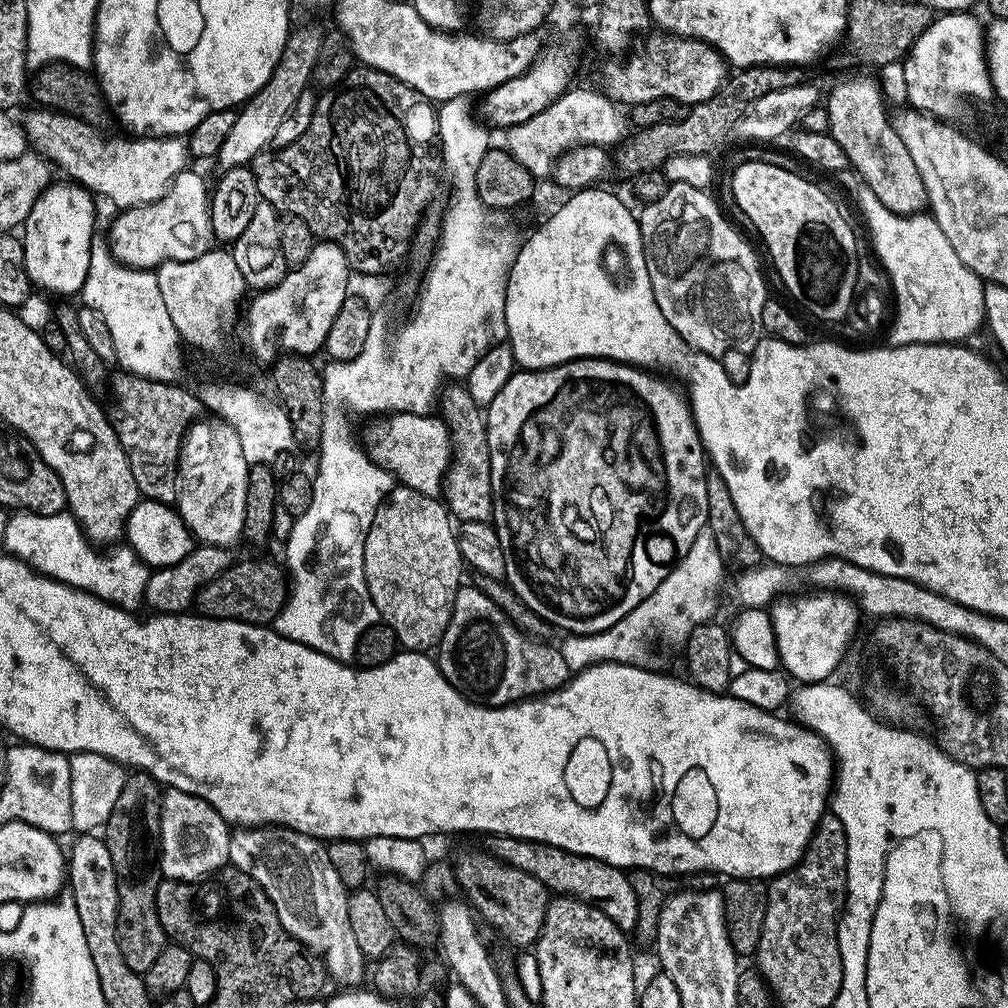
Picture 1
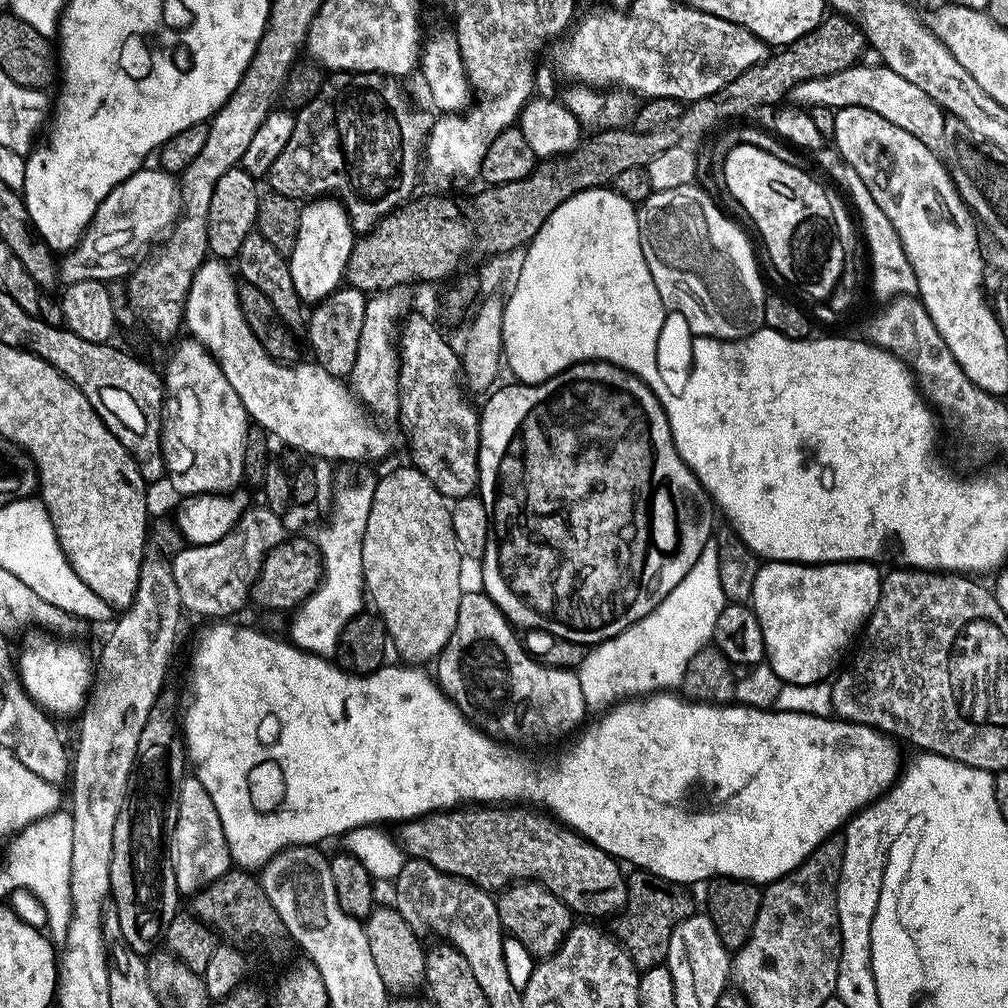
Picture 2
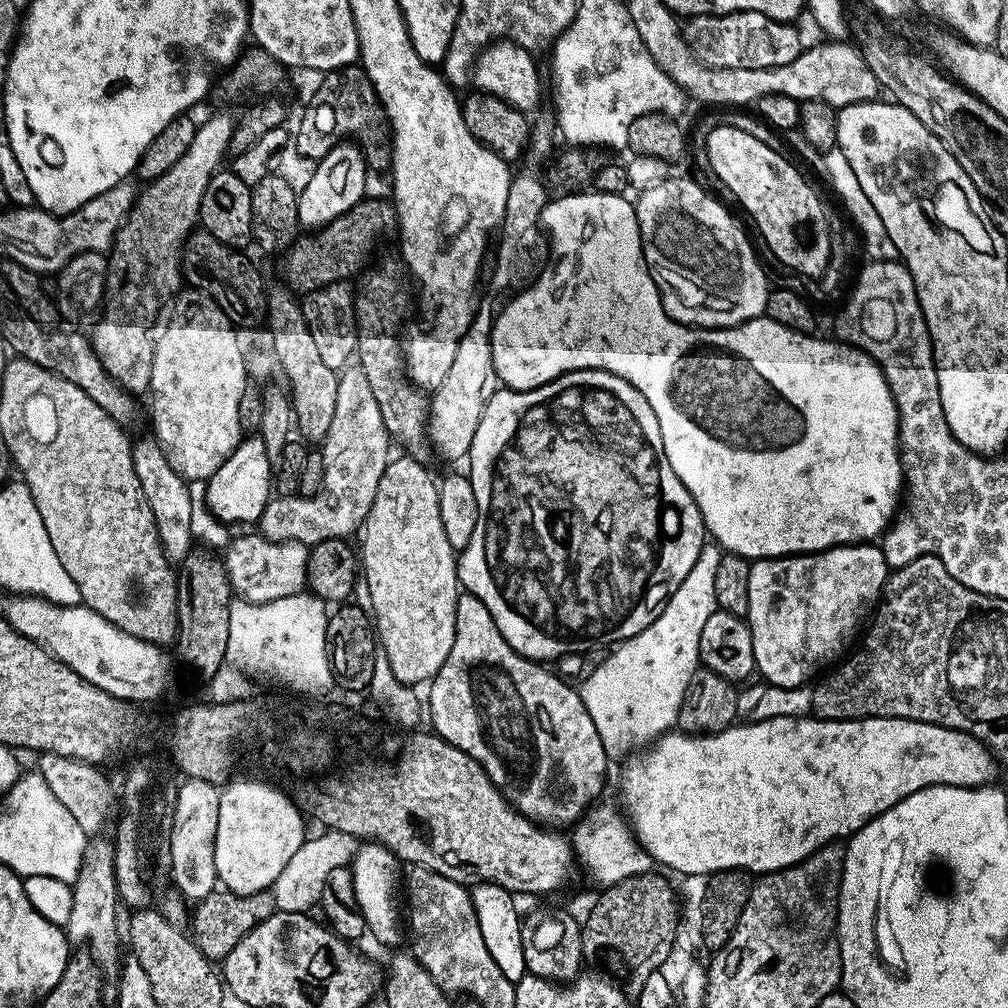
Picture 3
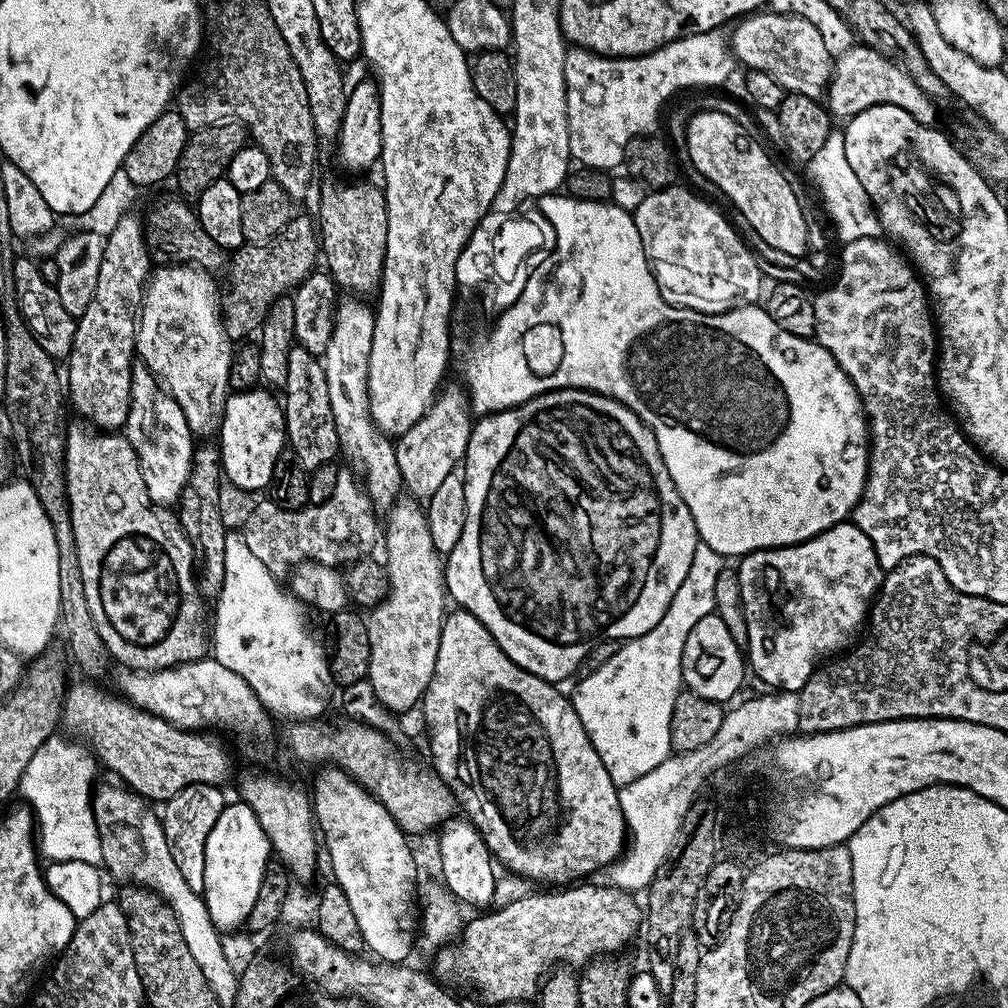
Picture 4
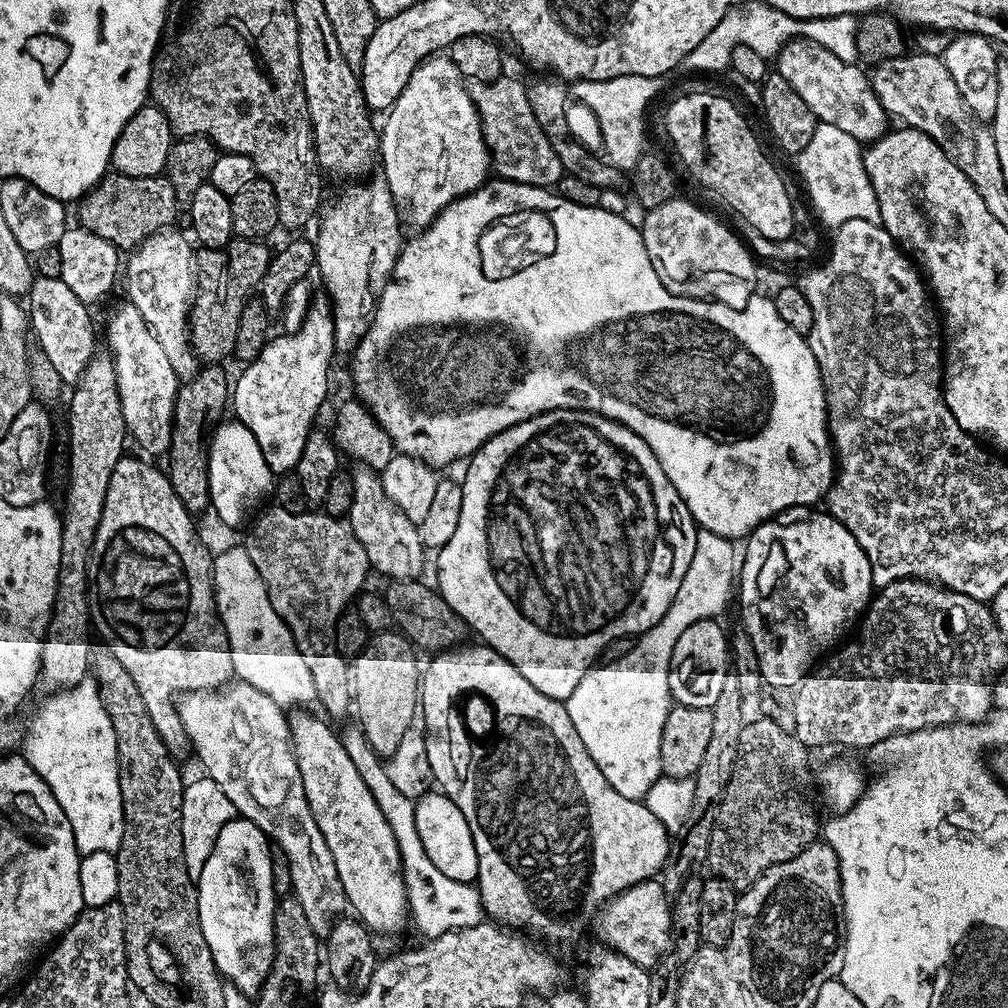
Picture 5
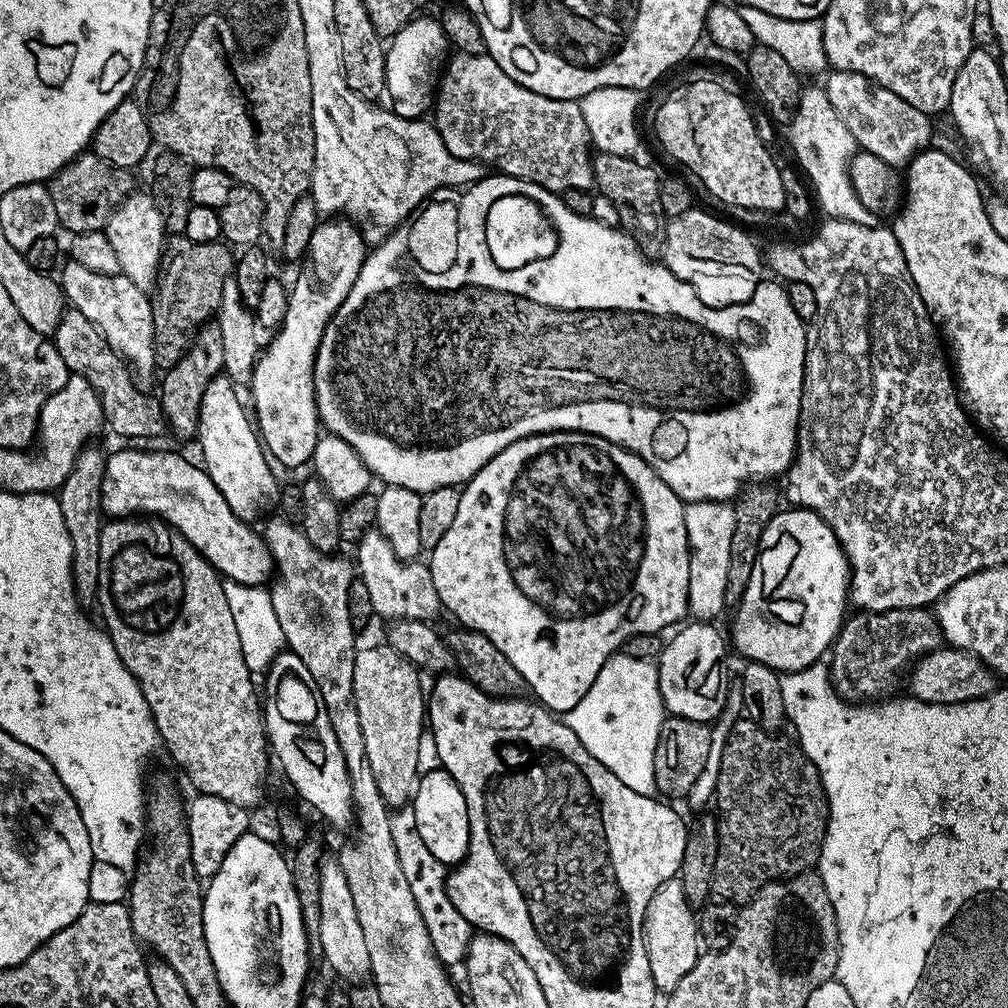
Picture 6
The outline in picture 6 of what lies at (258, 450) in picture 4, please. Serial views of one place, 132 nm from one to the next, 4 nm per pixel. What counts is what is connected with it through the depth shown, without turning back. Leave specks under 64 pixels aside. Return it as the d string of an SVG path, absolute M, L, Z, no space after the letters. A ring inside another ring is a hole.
M328 218L319 224L314 238L310 238L304 269L288 293L286 318L256 361L250 385L251 411L267 455L277 465L300 468L312 459L316 441L322 435L314 394L316 351L330 318L346 302L346 294L350 294L350 286L354 286L362 270L365 255L366 245L357 225L344 218Z

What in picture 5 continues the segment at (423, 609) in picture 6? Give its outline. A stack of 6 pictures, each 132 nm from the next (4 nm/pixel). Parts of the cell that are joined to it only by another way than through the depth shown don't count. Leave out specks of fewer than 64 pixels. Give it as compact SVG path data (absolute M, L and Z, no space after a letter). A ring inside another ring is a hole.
M363 466L357 467L357 469L357 472L353 471L351 473L353 502L346 515L347 523L353 528L354 534L357 535L358 542L360 542L363 549L366 550L366 557L369 558L371 567L375 569L375 571L377 568L382 575L388 576L387 579L389 581L417 579L417 577L421 575L419 572L424 568L424 555L426 555L424 543L420 541L419 527L410 522L402 510L383 492L383 484L380 481L380 477L373 469Z

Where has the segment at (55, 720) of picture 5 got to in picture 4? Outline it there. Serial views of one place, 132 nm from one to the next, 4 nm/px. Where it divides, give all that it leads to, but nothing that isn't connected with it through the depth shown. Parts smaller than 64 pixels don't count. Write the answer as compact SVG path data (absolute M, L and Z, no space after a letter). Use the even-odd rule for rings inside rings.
M53 734L47 742L38 746L34 758L30 758L30 766L26 766L22 774L18 792L21 797L24 795L29 800L25 801L30 805L35 823L38 825L38 852L45 861L73 860L97 866L103 865L102 842L98 838L98 826L92 813L94 795L92 779L96 776L96 768L98 769L98 761L95 755L83 743L60 734Z

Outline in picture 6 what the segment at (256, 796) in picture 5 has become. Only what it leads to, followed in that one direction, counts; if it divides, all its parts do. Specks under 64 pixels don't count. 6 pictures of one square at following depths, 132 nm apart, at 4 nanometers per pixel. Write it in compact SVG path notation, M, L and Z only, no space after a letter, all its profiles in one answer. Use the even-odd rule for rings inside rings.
M325 859L320 866L320 885L322 892L318 897L320 907L320 947L324 952L324 960L340 976L351 982L360 982L371 973L370 950L366 950L366 937L362 934L362 926L358 922L358 910L354 910L354 898L350 894L350 886L346 882L346 874L342 874L339 863L335 859Z

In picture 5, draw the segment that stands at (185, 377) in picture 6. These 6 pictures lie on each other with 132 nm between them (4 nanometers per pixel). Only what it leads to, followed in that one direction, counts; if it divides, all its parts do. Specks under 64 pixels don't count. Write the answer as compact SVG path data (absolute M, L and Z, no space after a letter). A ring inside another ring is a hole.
M218 364L201 367L193 380L185 380L177 387L172 419L172 441L166 453L166 475L174 494L182 498L186 510L193 514L208 512L210 478L208 477L208 445L216 425L225 419L224 408L230 404L230 376Z

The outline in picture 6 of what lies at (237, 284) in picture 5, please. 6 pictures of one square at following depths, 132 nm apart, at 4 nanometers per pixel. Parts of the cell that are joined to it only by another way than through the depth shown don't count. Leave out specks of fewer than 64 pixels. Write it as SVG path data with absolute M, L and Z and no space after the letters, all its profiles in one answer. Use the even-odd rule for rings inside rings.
M183 234L173 235L167 241L151 297L154 322L152 344L156 348L157 369L173 368L184 351L192 347L192 337L201 324L209 323L219 313L222 290L233 272L234 252L227 243L194 242Z

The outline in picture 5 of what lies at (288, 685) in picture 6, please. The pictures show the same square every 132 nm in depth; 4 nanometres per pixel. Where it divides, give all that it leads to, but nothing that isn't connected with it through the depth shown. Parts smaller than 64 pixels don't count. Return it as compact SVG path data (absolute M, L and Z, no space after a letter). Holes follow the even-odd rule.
M292 710L287 713L288 729L292 735L292 749L298 762L298 770L302 774L302 786L306 790L306 798L310 810L314 814L314 822L318 822L318 830L322 830L322 838L326 838L326 846L330 846L330 854L334 858L334 866L338 866L338 878L344 887L351 911L373 933L396 932L410 920L408 909L408 890L404 885L404 866L400 861L398 842L394 838L394 830L390 830L390 822L378 810L378 802L374 802L374 794L362 782L362 774L358 774L354 762L350 762L350 754L346 754L344 741L339 735L332 733L327 719L319 720L312 710Z

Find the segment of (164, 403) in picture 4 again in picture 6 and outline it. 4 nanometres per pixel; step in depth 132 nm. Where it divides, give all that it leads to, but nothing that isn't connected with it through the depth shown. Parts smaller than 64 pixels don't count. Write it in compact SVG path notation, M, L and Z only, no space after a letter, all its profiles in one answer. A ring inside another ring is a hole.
M69 259L67 263L64 269L59 269L61 272L60 276L58 275L58 283L64 290L65 301L82 314L86 314L86 318L90 318L93 326L103 334L107 347L116 355L124 357L141 381L150 379L152 372L157 371L157 366L156 348L152 344L154 322L149 293L134 286L134 282L130 282L130 278L122 274L98 274L94 270L86 270L86 266L74 259Z

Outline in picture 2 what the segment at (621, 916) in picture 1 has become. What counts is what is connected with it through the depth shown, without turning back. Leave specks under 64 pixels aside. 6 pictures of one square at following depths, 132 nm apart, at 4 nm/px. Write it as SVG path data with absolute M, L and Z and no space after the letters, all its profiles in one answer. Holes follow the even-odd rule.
M468 806L463 810L445 810L443 812L431 812L428 816L419 816L417 820L406 820L399 825L398 839L401 848L409 857L414 859L422 859L436 866L438 870L446 873L446 875L456 876L458 879L468 880L472 884L487 890L503 890L513 882L535 882L544 888L548 888L554 893L573 914L582 915L584 918L596 918L592 916L609 916L615 917L623 908L628 900L628 882L626 879L626 872L618 863L615 856L606 854L598 846L594 846L589 840L579 836L571 828L567 828L565 824L560 823L559 820L547 815L541 814L536 810L529 810L524 806Z

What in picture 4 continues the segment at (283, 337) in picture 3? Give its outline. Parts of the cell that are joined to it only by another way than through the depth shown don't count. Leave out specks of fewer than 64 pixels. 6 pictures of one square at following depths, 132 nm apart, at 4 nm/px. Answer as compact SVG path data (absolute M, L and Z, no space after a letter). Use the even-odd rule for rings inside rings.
M299 346L290 350L290 362L286 362L286 382L282 389L282 407L287 447L298 454L301 466L307 473L311 474L316 468L328 461L335 461L341 455L338 426L334 426L334 410L330 410L326 370L310 350Z

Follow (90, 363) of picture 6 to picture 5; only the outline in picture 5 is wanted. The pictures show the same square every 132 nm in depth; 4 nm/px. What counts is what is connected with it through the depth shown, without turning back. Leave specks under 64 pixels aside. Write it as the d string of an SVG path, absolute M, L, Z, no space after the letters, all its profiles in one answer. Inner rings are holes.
M39 275L33 279L26 304L30 309L30 328L34 333L35 343L36 340L40 343L37 344L39 351L50 358L50 366L58 370L58 378L62 378L65 385L75 385L98 348L96 332L91 328L89 305L83 304L78 294L74 294L74 290L70 290L70 286L66 286L66 282L62 282L60 278L44 278Z

